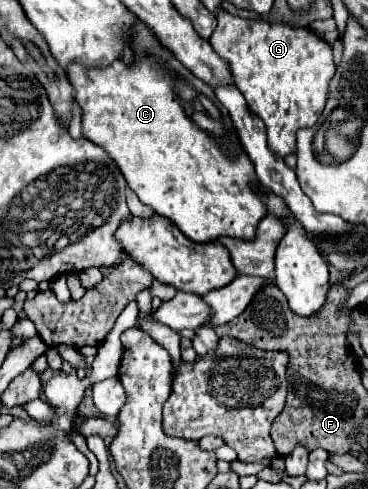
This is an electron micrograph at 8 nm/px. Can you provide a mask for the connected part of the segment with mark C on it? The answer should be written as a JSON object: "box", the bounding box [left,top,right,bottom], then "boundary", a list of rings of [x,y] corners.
{"box":[70,25,268,243],"boundary":[[[138,25],[138,43],[134,43],[136,49],[136,61],[132,65],[124,65],[122,61],[116,61],[102,69],[84,69],[82,65],[70,65],[70,83],[76,89],[76,101],[84,111],[82,117],[82,133],[92,143],[100,145],[120,167],[122,175],[128,181],[128,187],[140,197],[140,201],[148,207],[152,207],[158,215],[168,217],[176,227],[194,243],[210,243],[220,237],[256,237],[256,225],[260,223],[260,217],[268,213],[264,209],[262,195],[266,193],[264,187],[258,183],[256,171],[252,169],[250,157],[240,149],[238,137],[230,141],[230,147],[218,145],[210,133],[202,131],[182,109],[178,101],[178,83],[186,81],[196,91],[212,99],[224,115],[224,123],[230,125],[228,113],[222,107],[222,103],[216,99],[214,91],[204,85],[204,81],[198,81],[174,55],[170,49],[166,49],[156,35],[146,27]]]}

